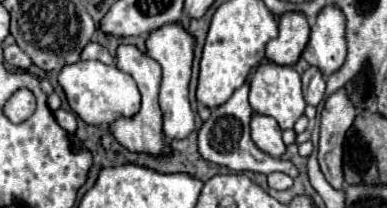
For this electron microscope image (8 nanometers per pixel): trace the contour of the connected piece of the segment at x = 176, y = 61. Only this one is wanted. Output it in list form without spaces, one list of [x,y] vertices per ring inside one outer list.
[[[166,24],[148,34],[146,40],[148,54],[162,66],[162,86],[160,86],[160,108],[162,108],[162,132],[166,140],[182,140],[194,132],[194,112],[188,102],[188,82],[194,60],[194,38],[180,24]]]

